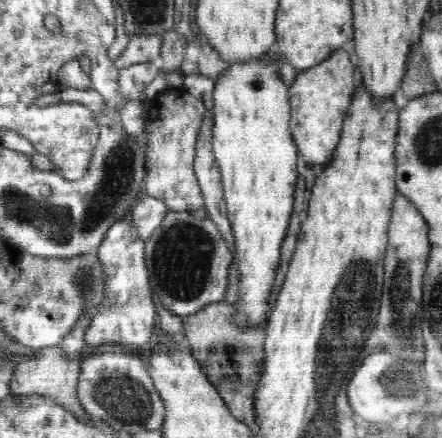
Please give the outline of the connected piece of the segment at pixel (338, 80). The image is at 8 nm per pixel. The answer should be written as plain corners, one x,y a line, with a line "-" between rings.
337,48
327,59
309,69
299,71
288,86
290,132
298,149
298,159
306,164
327,165
340,142
341,128
354,92
356,66
342,48

